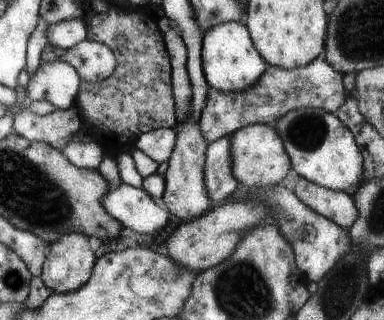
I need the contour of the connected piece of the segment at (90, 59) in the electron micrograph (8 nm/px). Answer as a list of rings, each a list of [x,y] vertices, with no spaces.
[[[90,39],[68,48],[56,48],[49,44],[44,49],[43,62],[64,61],[74,66],[82,81],[102,82],[110,78],[117,65],[115,54],[105,44]]]

